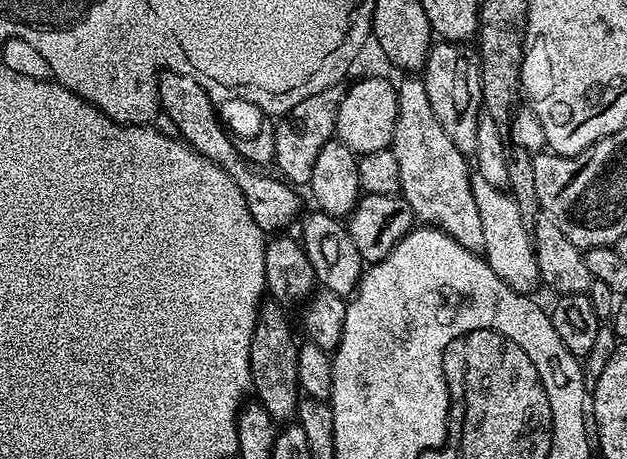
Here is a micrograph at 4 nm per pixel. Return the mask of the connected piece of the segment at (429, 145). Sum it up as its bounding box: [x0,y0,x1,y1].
[391,76,485,254]

